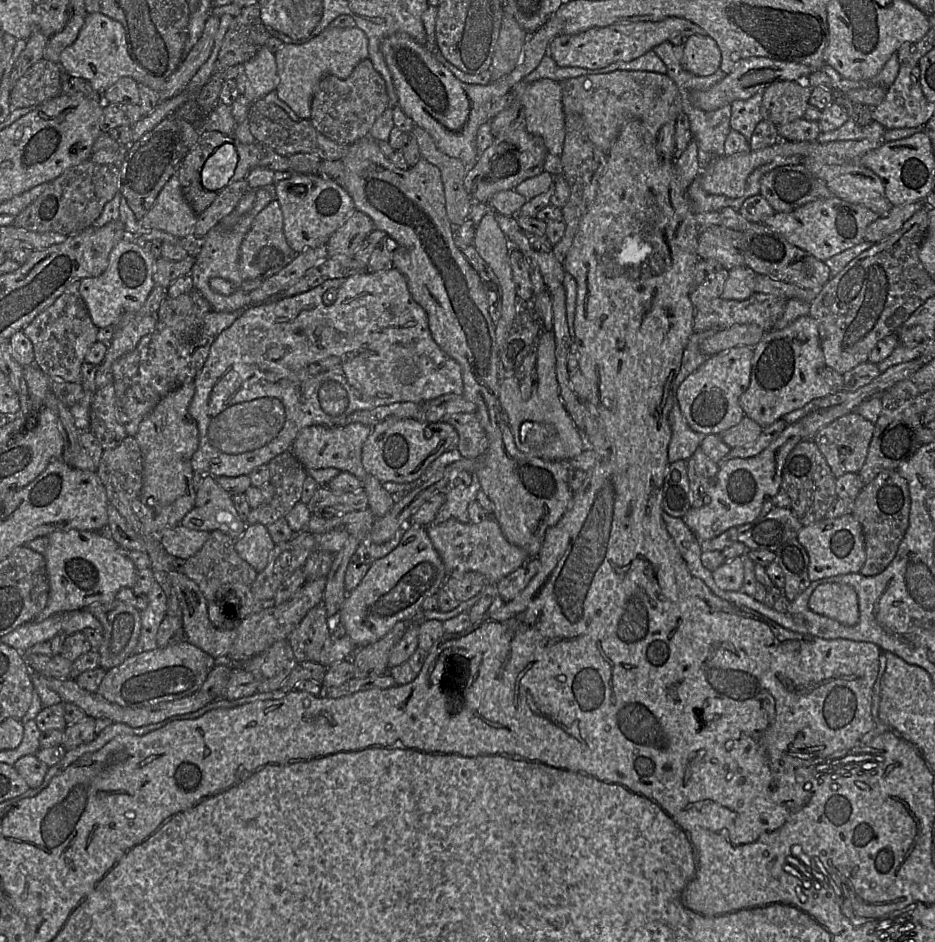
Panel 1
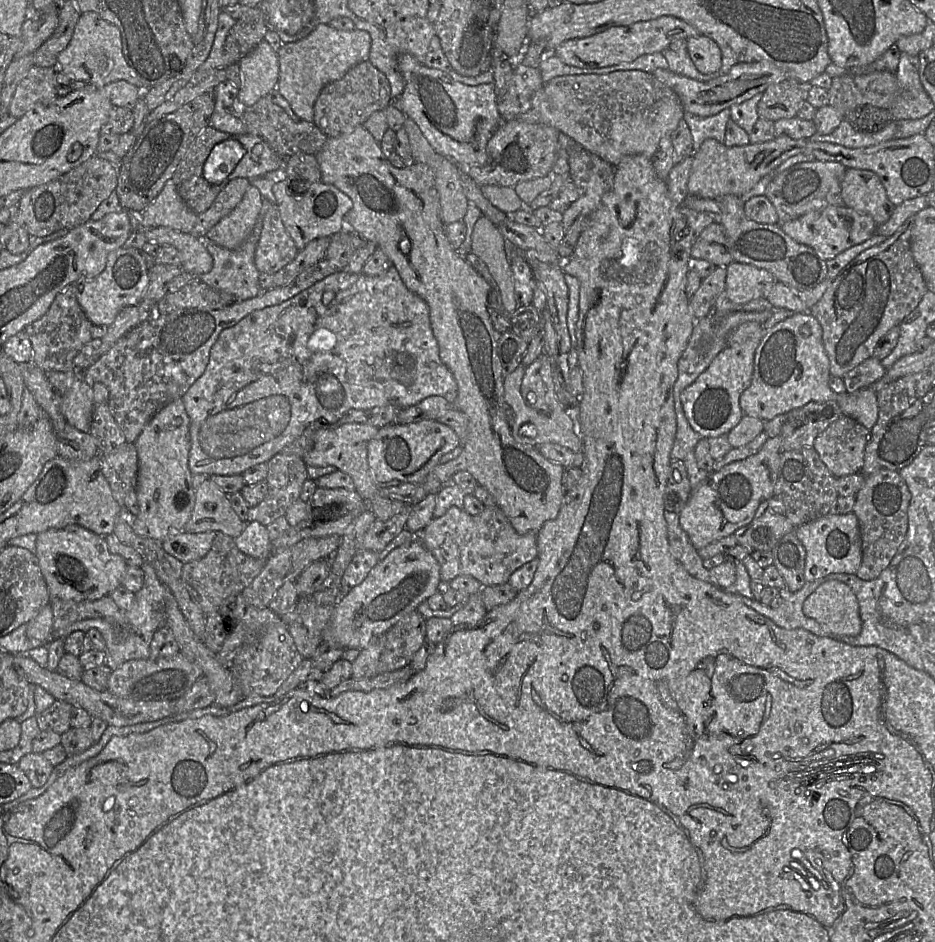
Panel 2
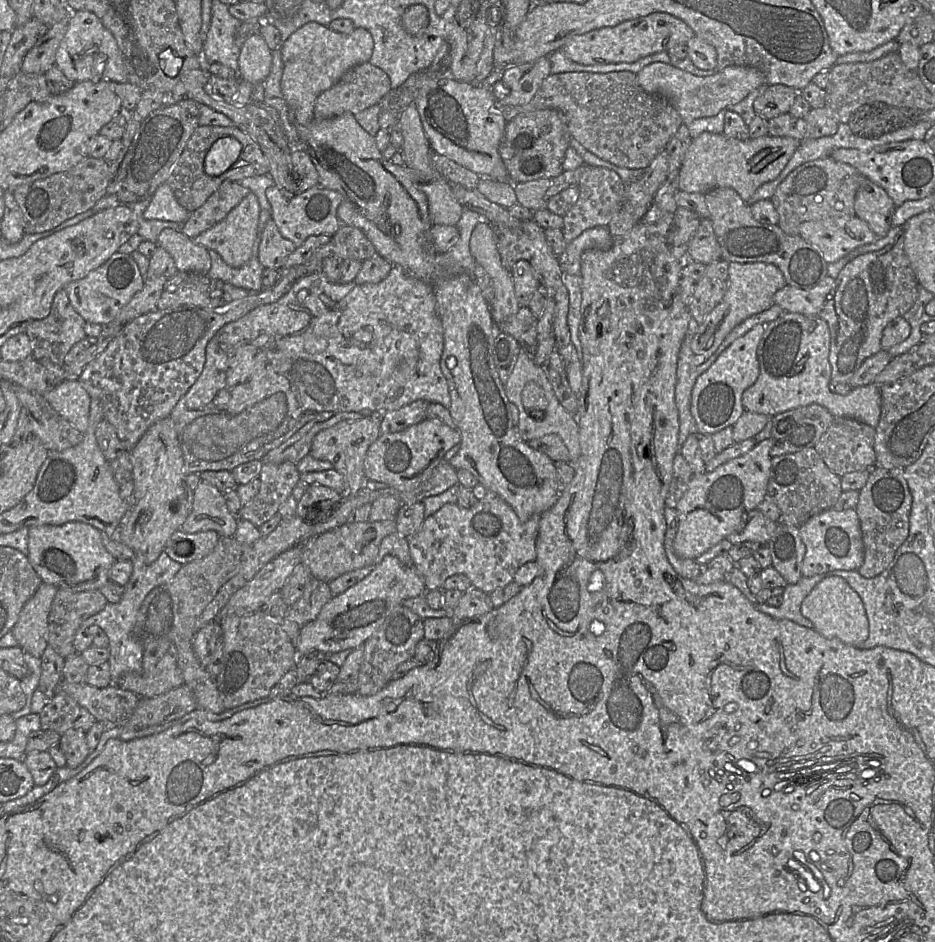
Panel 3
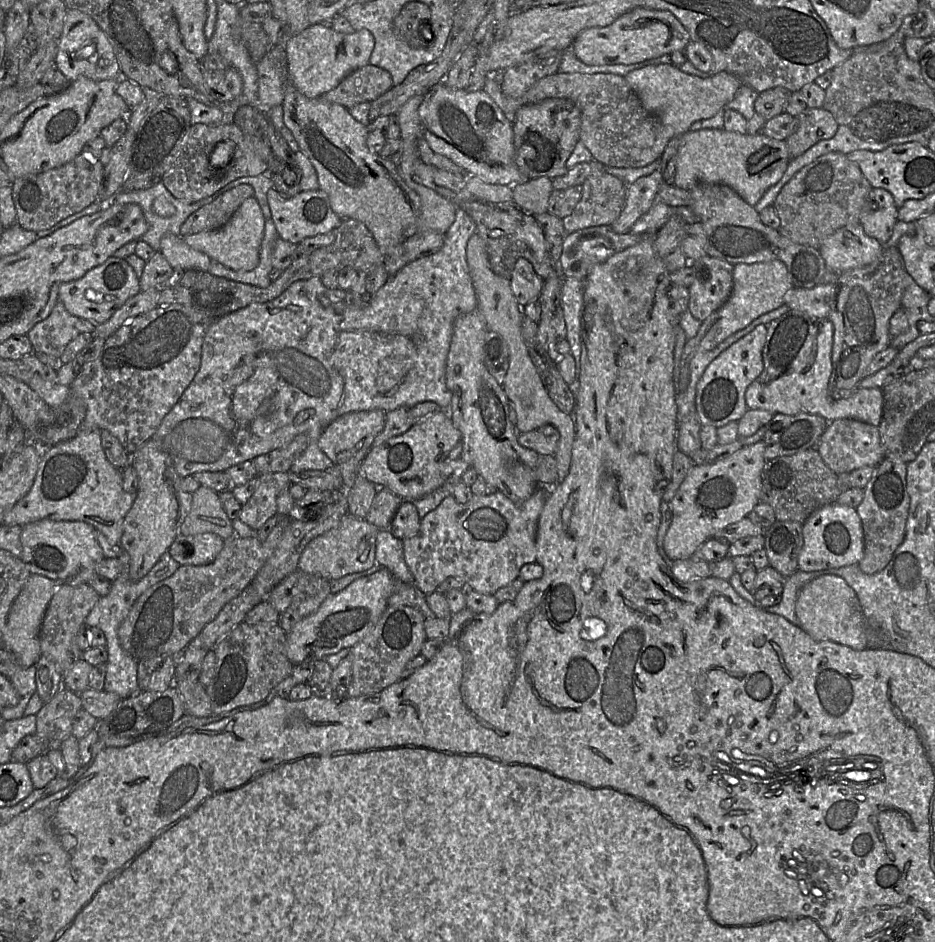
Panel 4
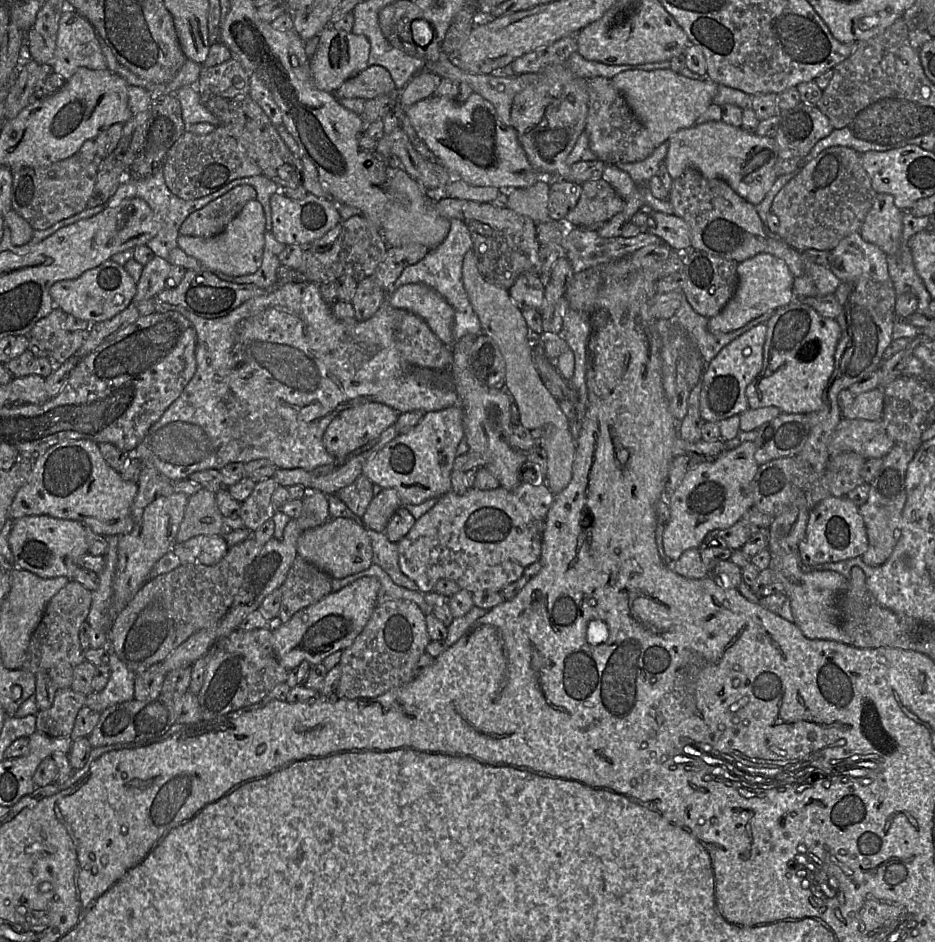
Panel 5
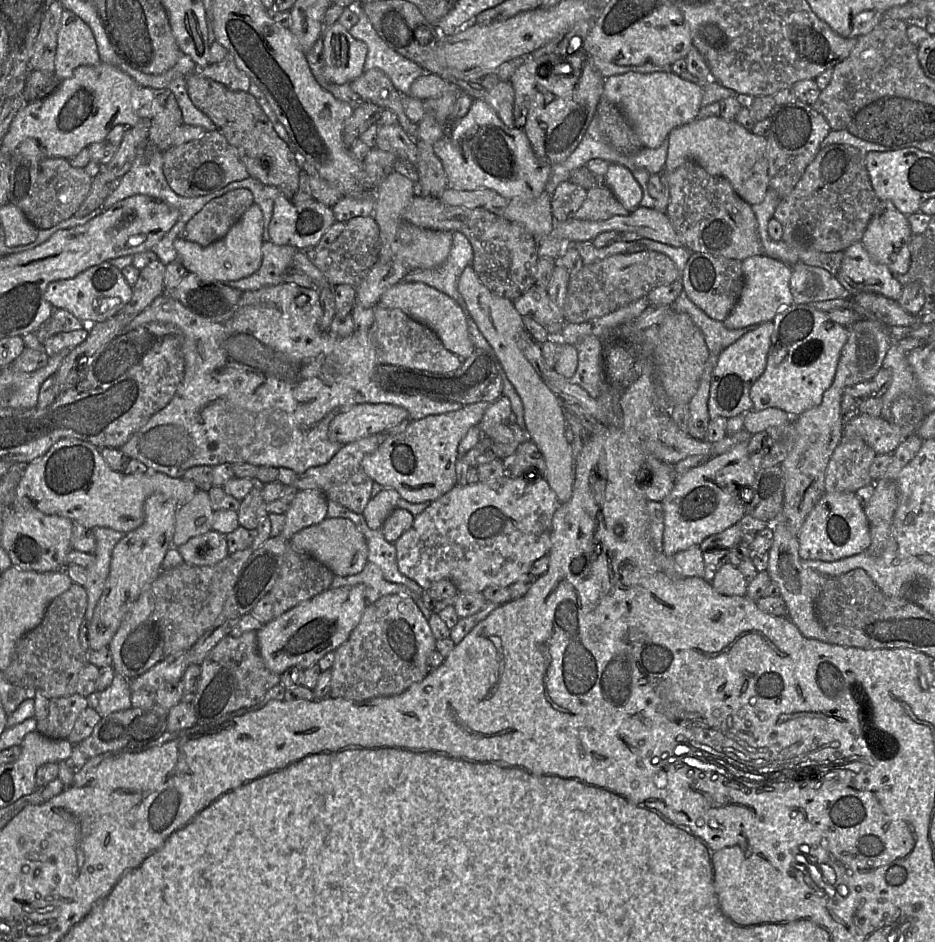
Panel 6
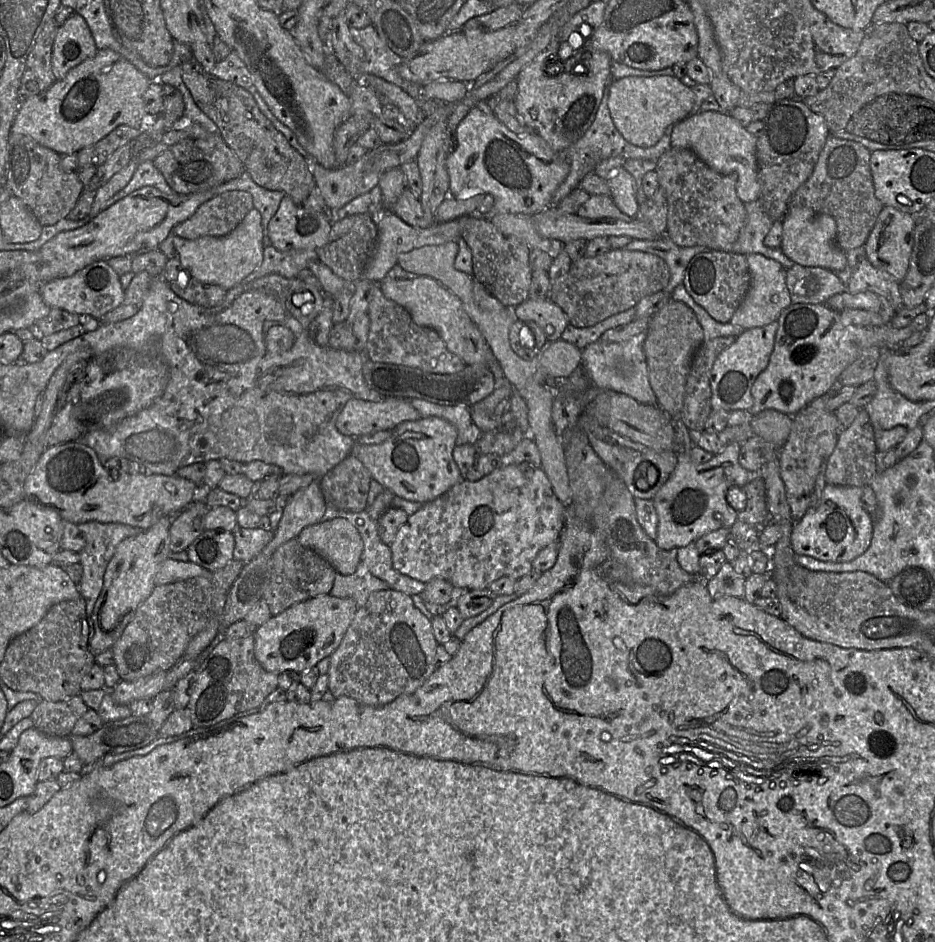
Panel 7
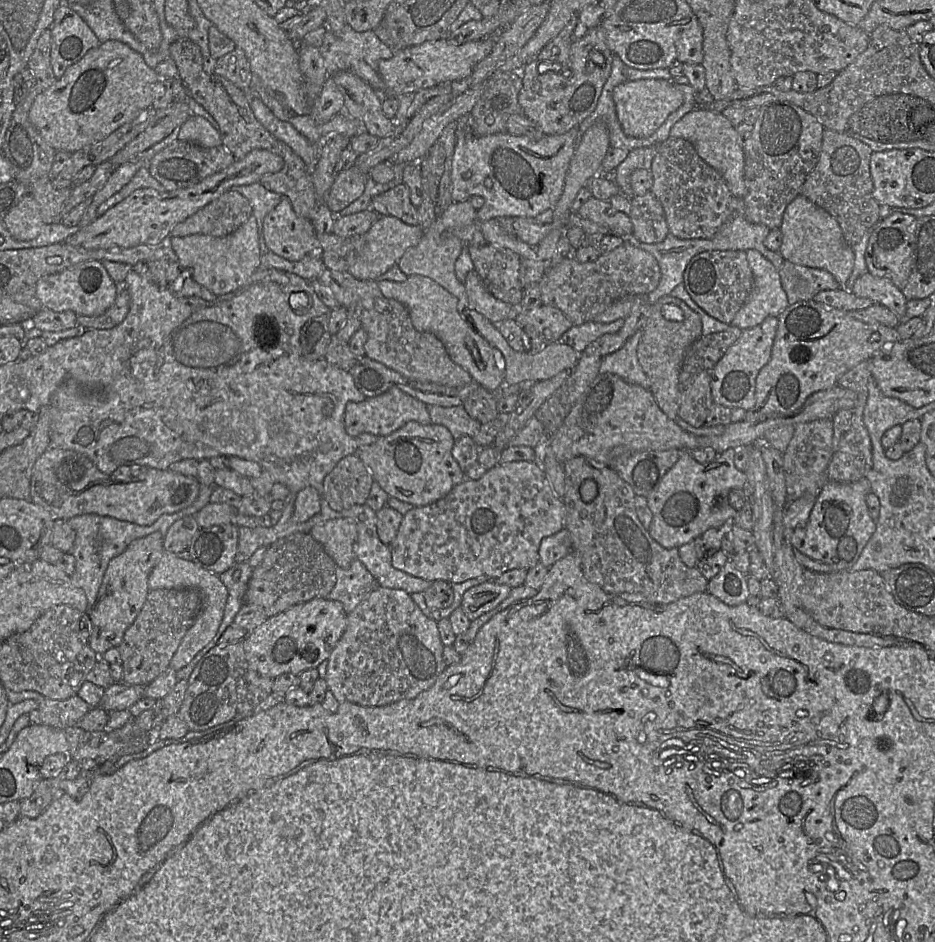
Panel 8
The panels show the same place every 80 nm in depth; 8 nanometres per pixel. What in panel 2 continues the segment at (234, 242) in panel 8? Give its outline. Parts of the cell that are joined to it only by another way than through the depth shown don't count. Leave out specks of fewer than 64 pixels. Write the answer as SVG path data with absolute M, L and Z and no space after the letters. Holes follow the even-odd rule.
M250 186L240 204L220 220L204 238L229 249L238 249L249 237L262 207L263 197L259 190Z

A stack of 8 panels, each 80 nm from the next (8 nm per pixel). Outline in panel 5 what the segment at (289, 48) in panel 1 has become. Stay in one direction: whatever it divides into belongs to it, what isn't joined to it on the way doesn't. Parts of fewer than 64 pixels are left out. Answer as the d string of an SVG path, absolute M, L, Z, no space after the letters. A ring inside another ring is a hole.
M327 26L321 30L318 37L315 54L309 59L312 80L318 89L334 93L347 79L368 67L370 42L366 36L338 31Z

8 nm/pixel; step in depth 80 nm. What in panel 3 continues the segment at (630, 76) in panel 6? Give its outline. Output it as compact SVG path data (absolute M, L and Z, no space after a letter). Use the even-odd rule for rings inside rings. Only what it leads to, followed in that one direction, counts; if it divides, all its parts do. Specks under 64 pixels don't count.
M657 62L643 67L637 73L637 80L646 92L668 99L684 124L698 118L713 117L724 108L742 101L751 91L766 87L764 74L745 66L728 66L714 75L699 77L671 64Z

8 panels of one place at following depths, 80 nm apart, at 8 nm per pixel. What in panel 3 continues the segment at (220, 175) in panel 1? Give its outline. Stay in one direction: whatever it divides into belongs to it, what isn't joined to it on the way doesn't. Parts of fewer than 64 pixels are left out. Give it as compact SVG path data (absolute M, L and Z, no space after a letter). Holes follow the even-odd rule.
M233 137L217 140L205 158L205 173L209 176L223 174L238 160L241 151L241 143Z

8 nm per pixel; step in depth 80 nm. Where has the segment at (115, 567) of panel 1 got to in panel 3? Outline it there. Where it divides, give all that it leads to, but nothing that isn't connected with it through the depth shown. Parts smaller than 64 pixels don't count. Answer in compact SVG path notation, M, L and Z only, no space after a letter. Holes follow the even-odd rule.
M80 521L30 527L27 557L45 583L72 592L100 590L110 581L109 570L116 561L103 545L101 532L92 525Z

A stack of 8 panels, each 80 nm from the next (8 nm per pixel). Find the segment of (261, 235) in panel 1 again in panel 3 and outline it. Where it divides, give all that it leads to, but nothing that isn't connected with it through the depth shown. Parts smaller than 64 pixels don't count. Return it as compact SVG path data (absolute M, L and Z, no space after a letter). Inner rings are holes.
M269 220L259 245L259 262L265 269L282 270L287 258L296 250L295 244L284 238L274 220Z

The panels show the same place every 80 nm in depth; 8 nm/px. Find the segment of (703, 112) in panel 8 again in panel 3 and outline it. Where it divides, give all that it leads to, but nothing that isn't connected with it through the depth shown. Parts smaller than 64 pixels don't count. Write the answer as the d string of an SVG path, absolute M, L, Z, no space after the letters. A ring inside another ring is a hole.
M703 132L692 139L678 174L678 190L705 194L714 188L731 188L744 202L764 183L776 179L801 141L791 137L763 136L737 140L724 134Z

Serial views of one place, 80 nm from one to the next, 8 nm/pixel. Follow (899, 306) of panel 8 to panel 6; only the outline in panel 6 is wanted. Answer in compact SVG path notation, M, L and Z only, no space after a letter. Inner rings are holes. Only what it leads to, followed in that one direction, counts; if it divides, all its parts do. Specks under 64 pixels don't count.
M855 242L843 251L836 278L849 295L873 292L898 302L902 285L884 264L874 261L861 242Z

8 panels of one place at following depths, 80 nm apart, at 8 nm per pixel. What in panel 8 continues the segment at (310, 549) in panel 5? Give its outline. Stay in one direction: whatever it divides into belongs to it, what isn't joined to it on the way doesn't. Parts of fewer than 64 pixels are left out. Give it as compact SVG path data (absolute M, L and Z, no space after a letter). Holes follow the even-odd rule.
M336 518L313 527L309 533L324 548L336 566L347 569L355 559L353 544L357 538L355 522Z

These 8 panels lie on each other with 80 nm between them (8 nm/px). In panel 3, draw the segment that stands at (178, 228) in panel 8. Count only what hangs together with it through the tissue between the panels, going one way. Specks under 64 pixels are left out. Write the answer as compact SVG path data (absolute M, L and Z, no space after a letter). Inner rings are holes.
M224 182L205 204L190 214L181 232L195 238L224 220L250 192L239 182Z

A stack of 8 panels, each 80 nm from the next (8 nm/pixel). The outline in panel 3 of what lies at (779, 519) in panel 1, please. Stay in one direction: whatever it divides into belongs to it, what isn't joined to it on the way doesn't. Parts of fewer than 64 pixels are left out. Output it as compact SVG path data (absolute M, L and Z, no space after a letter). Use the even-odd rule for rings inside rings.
M755 509L749 514L744 526L730 533L725 539L733 545L748 541L766 546L777 526L777 522L767 519Z

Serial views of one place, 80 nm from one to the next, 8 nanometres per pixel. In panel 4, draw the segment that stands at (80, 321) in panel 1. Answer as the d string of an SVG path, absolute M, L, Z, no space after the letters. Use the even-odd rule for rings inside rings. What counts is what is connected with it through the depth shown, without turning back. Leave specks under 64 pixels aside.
M58 300L50 315L37 323L27 337L33 351L42 352L59 359L66 346L79 334L75 322L81 318L70 314Z

